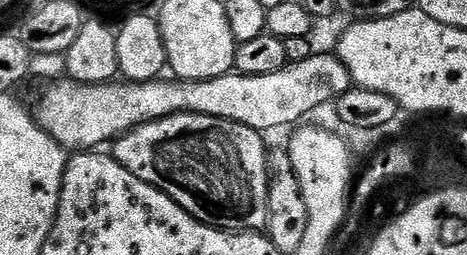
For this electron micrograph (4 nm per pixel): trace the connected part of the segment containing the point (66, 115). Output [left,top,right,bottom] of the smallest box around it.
[34,52,354,152]

